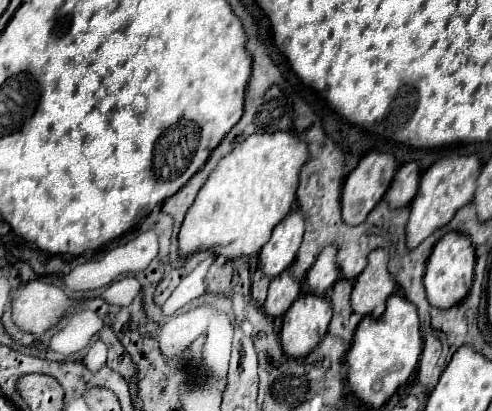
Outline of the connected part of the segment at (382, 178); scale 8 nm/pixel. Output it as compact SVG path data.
M368 153L348 175L342 189L342 219L348 225L360 225L368 213L382 201L396 173L396 161L390 153Z

